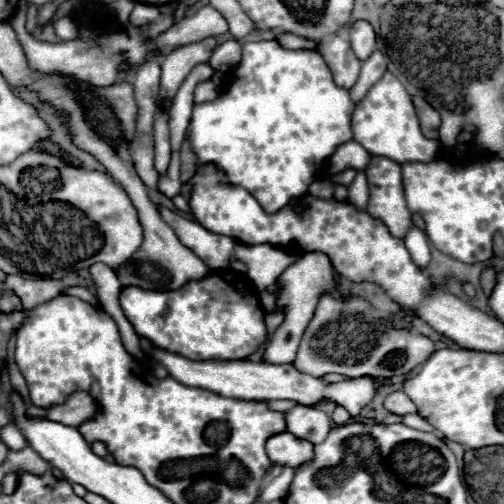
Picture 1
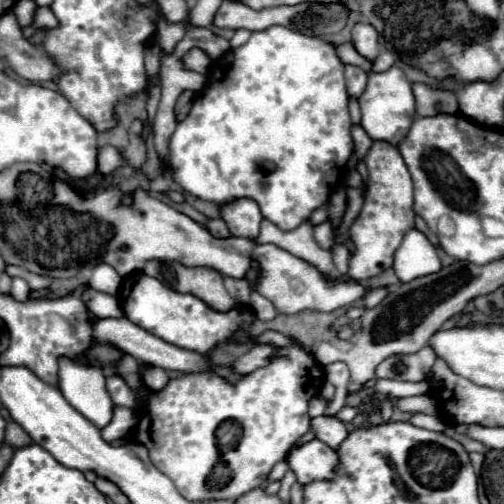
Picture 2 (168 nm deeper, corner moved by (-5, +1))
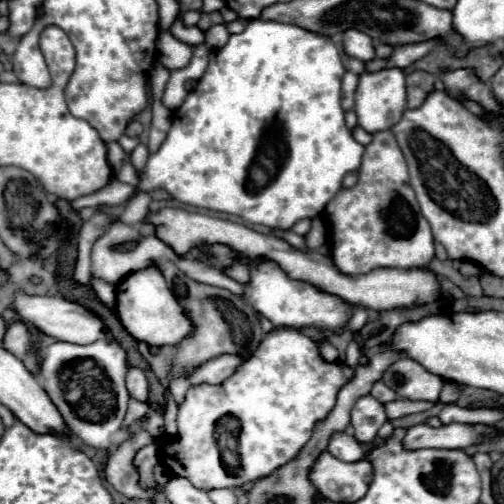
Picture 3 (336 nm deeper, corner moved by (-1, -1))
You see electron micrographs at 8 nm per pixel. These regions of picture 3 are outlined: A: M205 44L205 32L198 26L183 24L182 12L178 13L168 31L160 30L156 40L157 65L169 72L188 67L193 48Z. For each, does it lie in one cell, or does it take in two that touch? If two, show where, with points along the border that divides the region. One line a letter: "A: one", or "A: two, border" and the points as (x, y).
A: two, border (167, 32), (180, 40), (192, 48)

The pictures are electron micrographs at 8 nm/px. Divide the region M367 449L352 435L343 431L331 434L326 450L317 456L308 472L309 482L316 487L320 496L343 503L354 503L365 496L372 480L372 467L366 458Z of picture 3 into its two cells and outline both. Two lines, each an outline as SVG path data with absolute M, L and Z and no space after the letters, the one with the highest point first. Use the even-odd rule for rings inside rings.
M344 430L331 434L326 450L337 459L349 463L364 460L367 452L354 436L347 435Z
M324 450L310 467L308 478L320 496L354 503L365 496L372 480L372 467L365 459L349 463Z

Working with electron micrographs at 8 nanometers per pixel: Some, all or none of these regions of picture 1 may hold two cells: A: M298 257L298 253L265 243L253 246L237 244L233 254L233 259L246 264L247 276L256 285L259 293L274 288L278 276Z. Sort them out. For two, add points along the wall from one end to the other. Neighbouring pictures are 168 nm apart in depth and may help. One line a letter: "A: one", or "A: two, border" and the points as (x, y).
A: one

